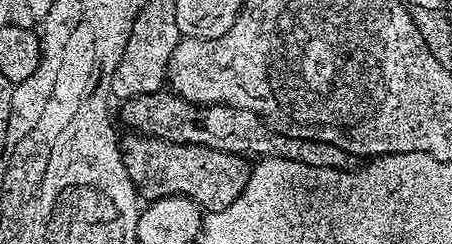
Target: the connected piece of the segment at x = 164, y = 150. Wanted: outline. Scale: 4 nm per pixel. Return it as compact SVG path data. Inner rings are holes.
M137 133L123 134L120 146L124 169L128 169L132 185L146 201L182 195L190 198L203 212L223 211L240 197L240 193L244 193L248 185L251 164L243 156L233 155L230 151L173 143Z

